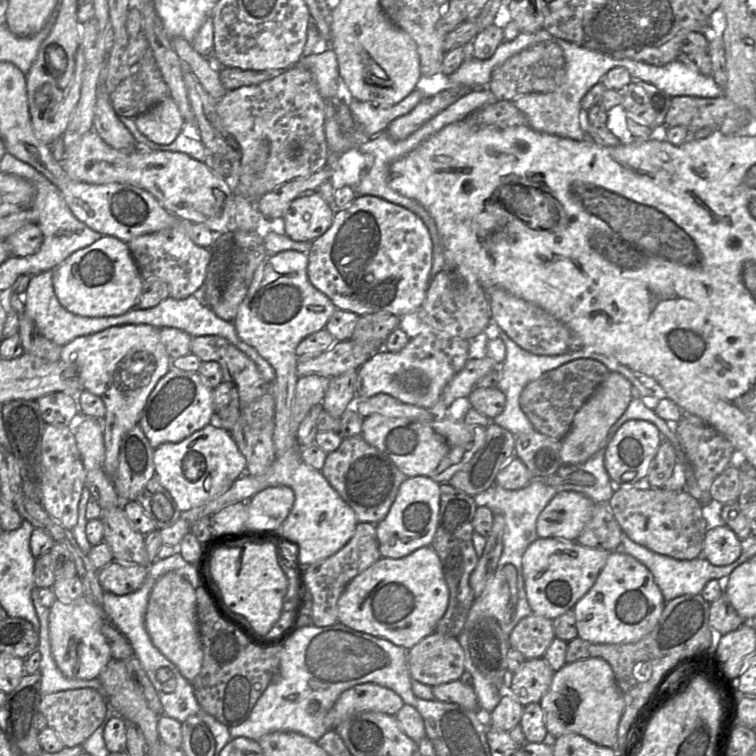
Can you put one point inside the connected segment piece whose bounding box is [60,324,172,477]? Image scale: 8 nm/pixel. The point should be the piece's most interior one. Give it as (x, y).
(122, 364)

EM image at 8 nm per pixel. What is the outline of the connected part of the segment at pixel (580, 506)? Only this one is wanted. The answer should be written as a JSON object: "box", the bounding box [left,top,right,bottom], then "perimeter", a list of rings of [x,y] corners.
{"box":[537,491,595,541],"perimeter":[[[558,491],[537,518],[538,537],[576,541],[591,518],[595,504],[582,493]]]}

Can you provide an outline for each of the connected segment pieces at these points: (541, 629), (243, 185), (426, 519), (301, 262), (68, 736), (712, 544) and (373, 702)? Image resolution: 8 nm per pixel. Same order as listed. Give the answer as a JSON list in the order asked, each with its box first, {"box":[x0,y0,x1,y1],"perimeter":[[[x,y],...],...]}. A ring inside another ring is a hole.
[{"box":[509,613,555,659],"perimeter":[[[532,613],[513,628],[509,635],[509,644],[526,659],[543,658],[555,637],[553,621]]]},{"box":[216,65,328,203],"perimeter":[[[294,65],[279,76],[263,83],[243,86],[226,92],[216,101],[216,111],[224,129],[235,139],[241,151],[239,173],[233,179],[233,192],[256,203],[276,187],[296,178],[311,175],[327,165],[328,147],[325,138],[326,102],[321,96],[310,71]],[[267,140],[269,156],[263,169],[256,171],[256,152],[260,142]]]},{"box":[376,476,440,559],"perimeter":[[[426,476],[406,478],[400,485],[387,516],[376,525],[381,556],[399,559],[431,545],[438,525],[439,509],[440,484]]]},{"box":[233,250,337,457],"perimeter":[[[286,250],[268,256],[256,269],[248,292],[240,304],[233,324],[238,337],[254,347],[274,368],[276,377],[272,383],[275,397],[275,429],[273,434],[276,457],[296,443],[291,434],[290,417],[297,374],[296,347],[308,335],[325,328],[337,309],[333,302],[309,281],[308,255]]]},{"box":[38,688,107,747],"perimeter":[[[92,688],[65,690],[43,696],[38,713],[44,715],[47,727],[56,732],[64,747],[74,747],[84,743],[102,724],[107,713],[107,702],[100,692]]]},{"box":[702,525,744,565],"perimeter":[[[719,525],[707,530],[702,556],[712,565],[729,565],[740,557],[744,544],[728,526]]]},{"box":[328,683,402,729],"perimeter":[[[364,683],[344,691],[328,712],[328,729],[360,712],[379,712],[395,716],[402,708],[402,698],[386,687]]]}]

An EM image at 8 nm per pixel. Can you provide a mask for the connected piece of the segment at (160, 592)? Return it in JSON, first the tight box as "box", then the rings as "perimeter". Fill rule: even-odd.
{"box":[145,572,203,682],"perimeter":[[[167,572],[152,587],[145,613],[145,629],[154,646],[192,682],[201,670],[203,649],[196,615],[196,594],[179,573]]]}

